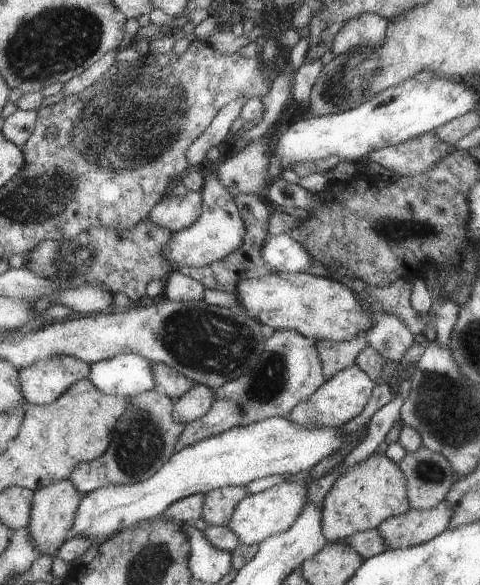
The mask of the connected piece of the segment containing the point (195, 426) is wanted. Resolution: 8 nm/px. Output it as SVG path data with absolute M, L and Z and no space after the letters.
M217 398L209 411L200 418L190 421L176 443L176 451L199 440L217 436L233 426L241 426L244 411L241 406L229 398Z

